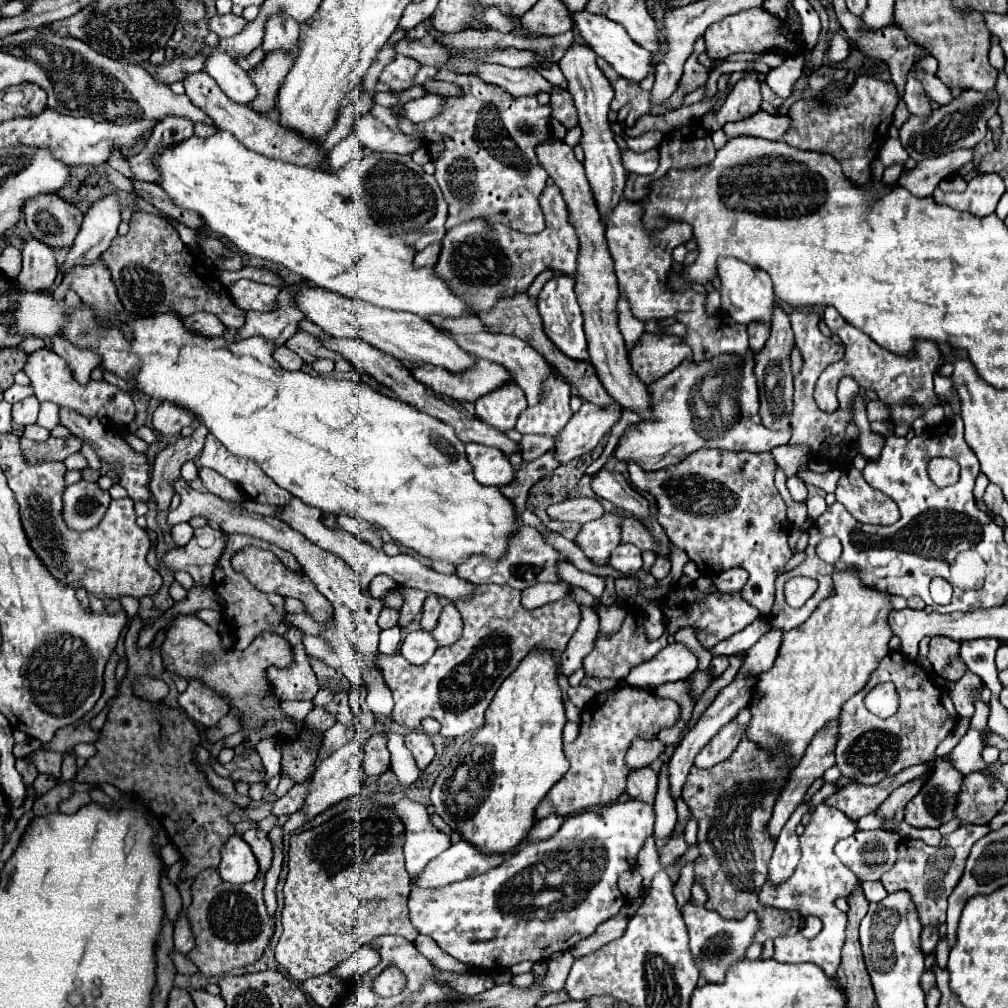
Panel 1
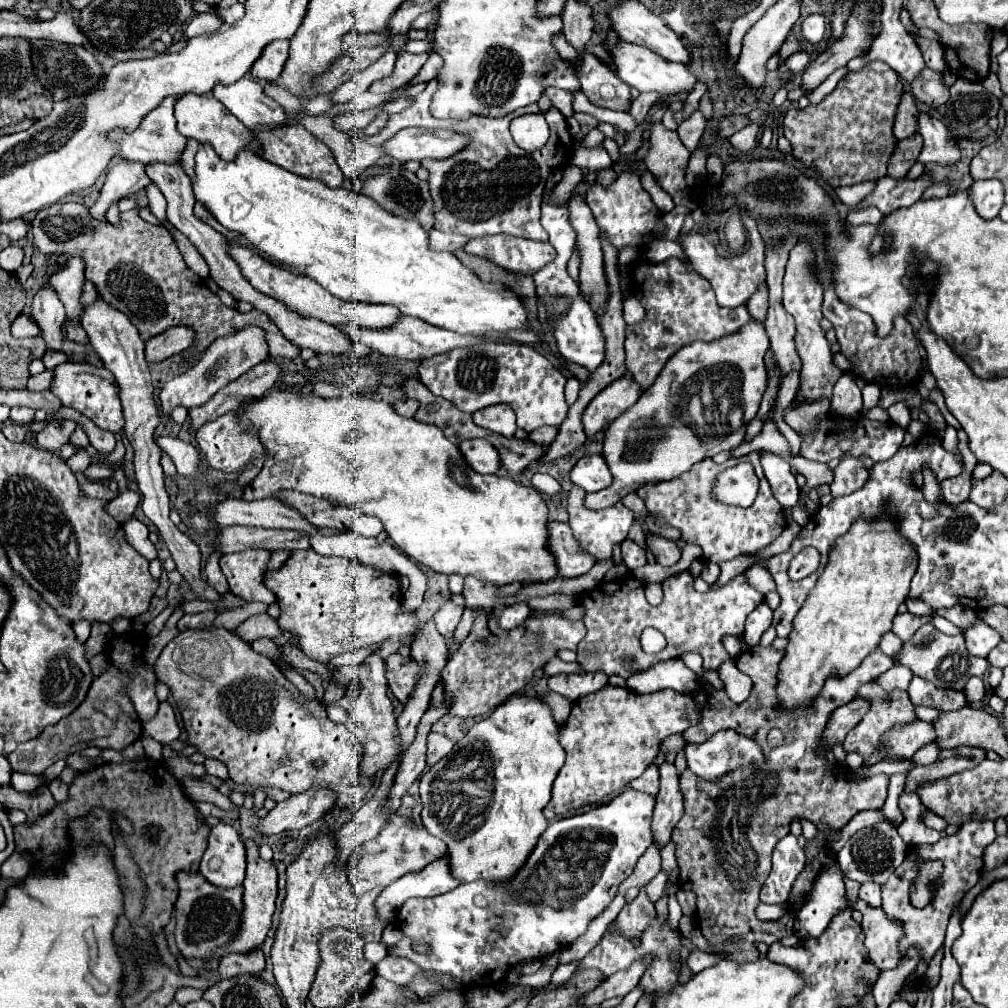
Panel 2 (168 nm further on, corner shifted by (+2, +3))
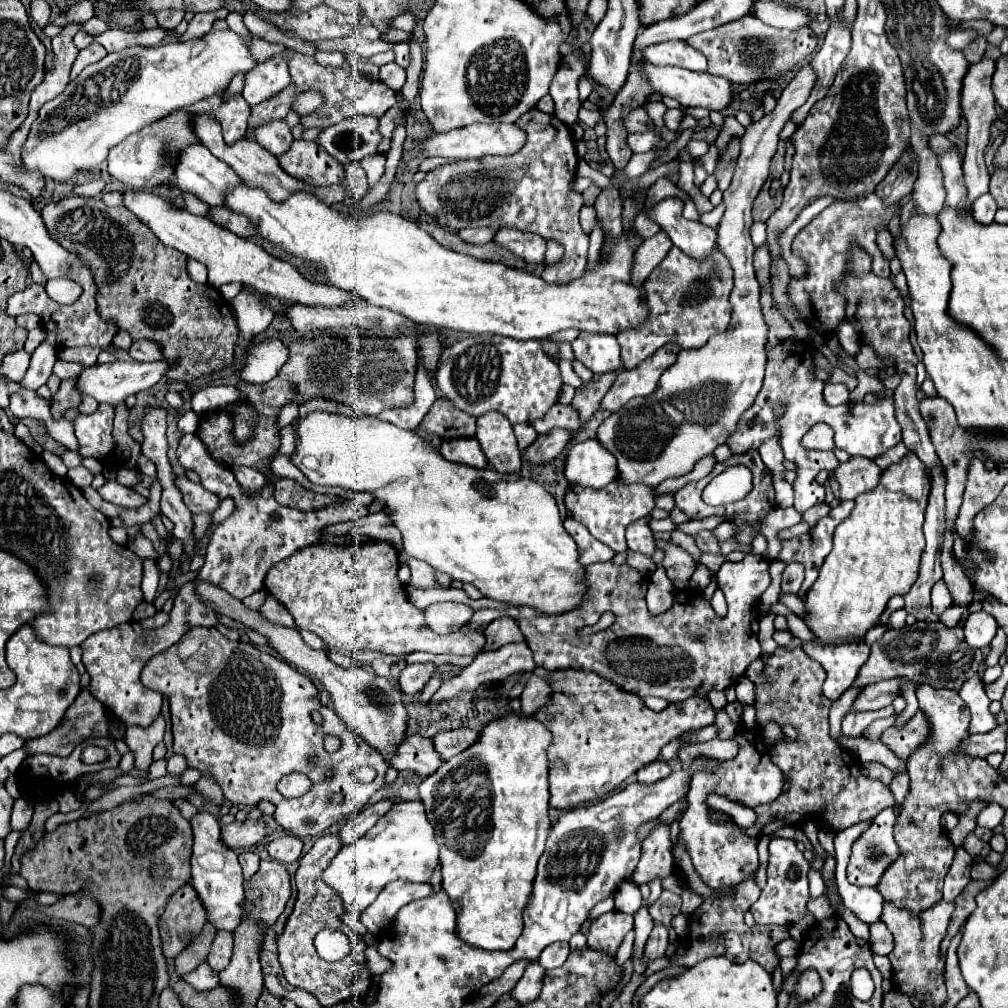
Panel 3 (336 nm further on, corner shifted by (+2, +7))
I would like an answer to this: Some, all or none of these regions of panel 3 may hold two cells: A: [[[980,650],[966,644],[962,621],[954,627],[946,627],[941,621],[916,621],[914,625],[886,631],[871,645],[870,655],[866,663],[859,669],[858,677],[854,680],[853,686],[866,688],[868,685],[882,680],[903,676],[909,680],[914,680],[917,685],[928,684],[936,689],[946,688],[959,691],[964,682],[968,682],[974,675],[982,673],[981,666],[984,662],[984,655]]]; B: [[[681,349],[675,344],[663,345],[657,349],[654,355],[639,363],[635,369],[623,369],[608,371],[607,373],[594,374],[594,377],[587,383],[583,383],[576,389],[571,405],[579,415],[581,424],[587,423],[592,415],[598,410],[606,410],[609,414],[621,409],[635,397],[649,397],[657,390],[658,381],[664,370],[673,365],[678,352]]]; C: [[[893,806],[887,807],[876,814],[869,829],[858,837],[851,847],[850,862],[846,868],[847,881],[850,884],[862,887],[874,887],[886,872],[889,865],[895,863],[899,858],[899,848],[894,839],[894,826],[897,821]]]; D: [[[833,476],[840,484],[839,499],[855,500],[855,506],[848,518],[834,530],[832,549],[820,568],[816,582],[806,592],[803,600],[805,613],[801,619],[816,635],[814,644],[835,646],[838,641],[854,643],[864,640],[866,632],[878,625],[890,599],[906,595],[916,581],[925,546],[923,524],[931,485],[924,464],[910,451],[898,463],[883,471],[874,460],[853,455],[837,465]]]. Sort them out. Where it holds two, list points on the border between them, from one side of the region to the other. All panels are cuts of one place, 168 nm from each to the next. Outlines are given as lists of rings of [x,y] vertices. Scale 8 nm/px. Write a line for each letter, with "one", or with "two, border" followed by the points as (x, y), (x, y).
A: one
B: two, border (619, 370), (599, 401), (599, 409)
C: one
D: two, border (882, 471), (877, 484), (854, 499)

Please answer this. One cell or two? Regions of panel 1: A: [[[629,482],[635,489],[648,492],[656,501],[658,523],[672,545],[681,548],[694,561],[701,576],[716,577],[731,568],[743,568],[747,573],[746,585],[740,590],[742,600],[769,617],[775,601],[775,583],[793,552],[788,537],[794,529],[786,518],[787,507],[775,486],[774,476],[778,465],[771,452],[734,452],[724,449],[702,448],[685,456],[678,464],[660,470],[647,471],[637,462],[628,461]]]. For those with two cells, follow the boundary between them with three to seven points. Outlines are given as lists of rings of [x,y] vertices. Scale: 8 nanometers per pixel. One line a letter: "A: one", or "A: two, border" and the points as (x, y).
A: one

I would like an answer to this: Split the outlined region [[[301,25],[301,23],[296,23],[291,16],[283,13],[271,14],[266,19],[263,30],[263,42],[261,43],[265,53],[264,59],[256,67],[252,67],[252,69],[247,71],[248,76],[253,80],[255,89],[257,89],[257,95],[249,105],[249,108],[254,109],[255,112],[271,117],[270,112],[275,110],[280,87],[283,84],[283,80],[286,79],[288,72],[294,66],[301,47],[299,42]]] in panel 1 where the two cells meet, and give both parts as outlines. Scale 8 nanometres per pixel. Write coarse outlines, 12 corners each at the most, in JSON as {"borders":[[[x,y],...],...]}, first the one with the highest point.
{"borders":[[[274,13],[263,30],[264,53],[290,50],[299,42],[301,23]],[[301,43],[267,52],[247,71],[257,89],[249,108],[271,117]]]}

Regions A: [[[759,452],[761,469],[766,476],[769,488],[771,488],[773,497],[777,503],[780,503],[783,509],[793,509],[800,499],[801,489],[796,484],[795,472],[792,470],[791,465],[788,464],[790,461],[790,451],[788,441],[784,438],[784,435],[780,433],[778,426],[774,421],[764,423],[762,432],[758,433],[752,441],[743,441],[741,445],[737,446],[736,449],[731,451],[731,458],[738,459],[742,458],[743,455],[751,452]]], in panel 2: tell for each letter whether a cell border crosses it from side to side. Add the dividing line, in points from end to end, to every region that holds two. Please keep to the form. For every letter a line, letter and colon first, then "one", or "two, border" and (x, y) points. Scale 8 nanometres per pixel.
A: two, border (759, 452), (764, 450), (772, 451), (787, 461)

